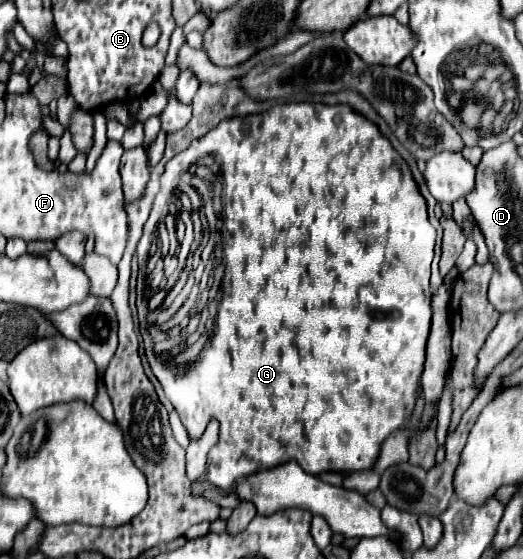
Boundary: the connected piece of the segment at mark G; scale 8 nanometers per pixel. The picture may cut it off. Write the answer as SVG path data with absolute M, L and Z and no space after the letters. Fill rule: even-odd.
M289 103L289 105L277 105L263 115L247 115L243 119L233 117L233 119L221 121L203 139L191 143L191 147L187 151L175 155L165 165L165 173L161 175L161 191L153 201L149 219L143 227L143 237L137 245L139 270L136 292L139 331L143 338L145 355L151 365L151 371L157 377L157 381L161 383L165 397L171 401L173 409L179 413L179 419L185 425L189 439L199 439L211 419L219 421L219 441L209 451L209 469L207 469L207 477L215 487L219 487L221 491L229 491L237 479L253 475L257 471L273 469L273 467L283 465L291 459L297 461L299 467L309 475L319 475L323 471L355 473L355 471L373 469L373 465L377 463L377 457L379 457L381 443L389 437L389 433L401 429L405 425L407 417L413 415L417 391L421 387L419 379L423 373L425 345L427 345L429 327L431 327L429 277L431 277L431 261L435 255L433 249L435 249L435 229L431 227L431 223L427 219L425 199L421 197L407 163L401 159L399 153L395 153L395 149L379 133L375 123L371 123L363 115L351 111L347 105ZM205 155L211 155L219 163L221 179L223 179L223 191L221 191L221 203L223 203L222 258L225 267L221 281L223 297L217 307L213 335L209 337L205 349L201 351L199 363L193 363L189 367L169 369L155 355L153 340L148 331L146 265L149 261L149 249L153 243L153 235L157 231L157 225L169 213L169 203L171 203L171 197L179 185L179 177L185 171L189 171L189 167L195 165L197 159L201 159Z

